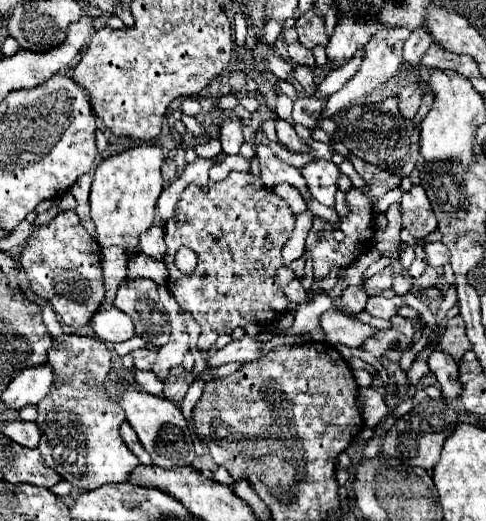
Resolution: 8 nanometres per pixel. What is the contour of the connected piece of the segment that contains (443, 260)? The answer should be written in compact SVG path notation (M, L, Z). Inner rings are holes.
M428 242L424 250L426 250L426 260L436 268L442 268L450 262L450 252L440 242L434 242L434 244Z

